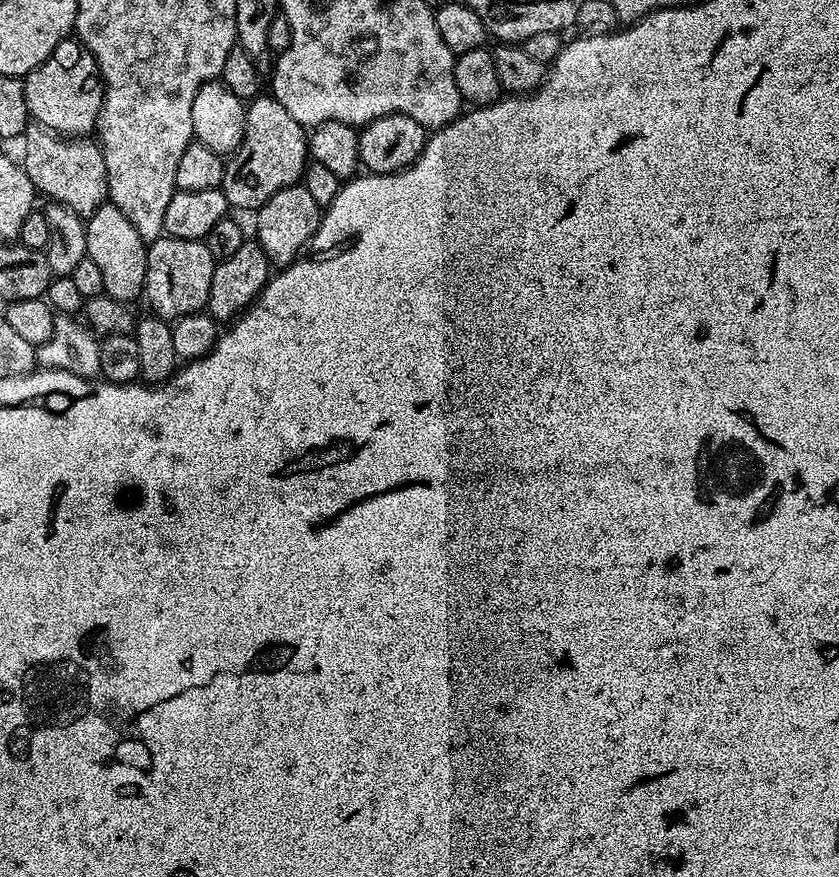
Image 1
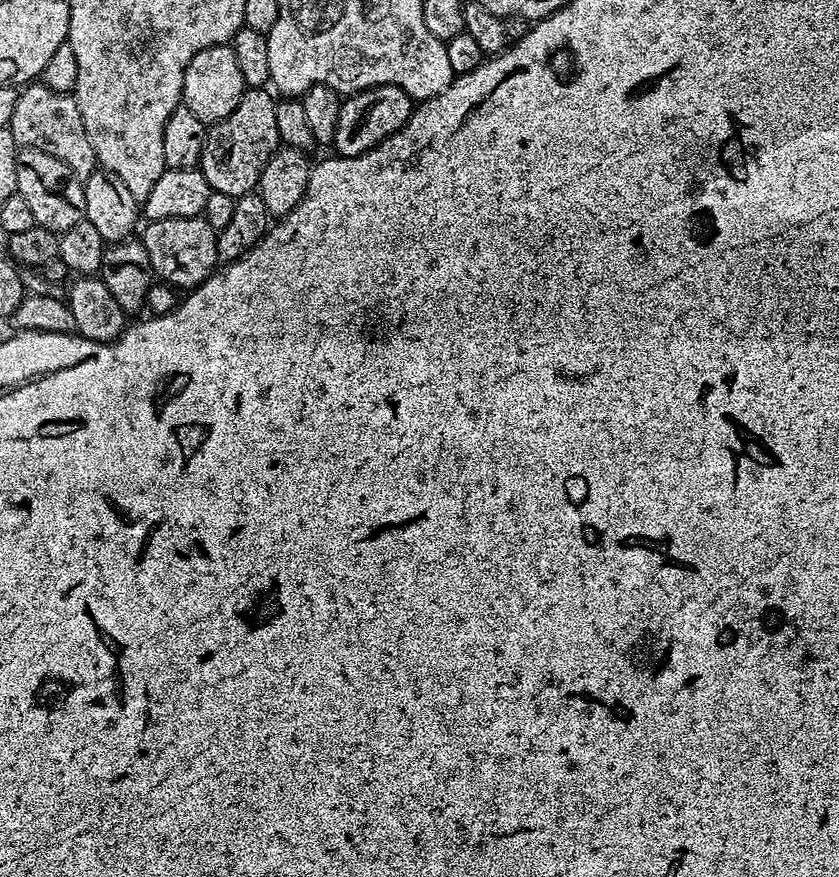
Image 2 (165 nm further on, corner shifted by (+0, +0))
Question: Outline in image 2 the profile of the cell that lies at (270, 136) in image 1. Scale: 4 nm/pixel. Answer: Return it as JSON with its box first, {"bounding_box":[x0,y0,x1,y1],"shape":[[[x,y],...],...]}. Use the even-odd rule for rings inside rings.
{"bounding_box":[198,87,281,196],"shape":[[[245,87],[238,106],[234,106],[234,114],[207,129],[198,167],[213,192],[244,196],[259,185],[266,162],[270,162],[277,148],[281,147],[274,115],[276,102],[277,97],[267,87]]]}

